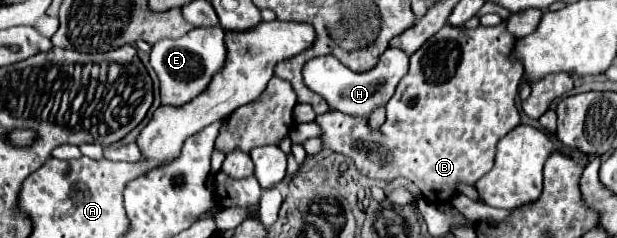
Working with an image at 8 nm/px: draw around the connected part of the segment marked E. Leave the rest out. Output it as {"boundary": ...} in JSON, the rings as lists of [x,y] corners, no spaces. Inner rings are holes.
{"boundary":[[[222,27],[192,29],[178,39],[158,41],[150,51],[150,65],[160,79],[162,105],[182,105],[200,95],[210,83],[214,71],[222,69],[224,57],[226,57],[226,47],[224,47]]]}

